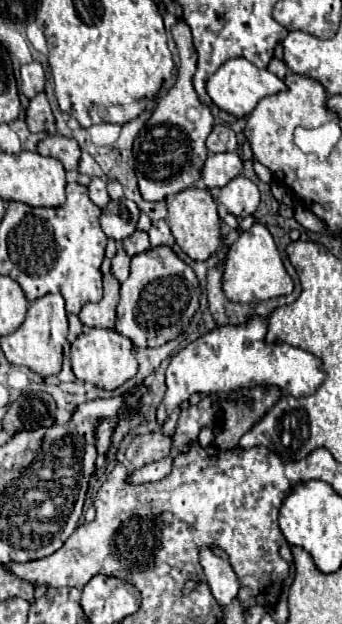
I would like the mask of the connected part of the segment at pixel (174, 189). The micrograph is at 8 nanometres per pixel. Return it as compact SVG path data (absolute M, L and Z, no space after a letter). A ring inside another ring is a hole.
M177 21L171 27L173 41L179 51L179 71L177 81L169 89L169 93L159 101L157 109L149 117L149 121L139 131L135 143L133 143L133 155L135 155L135 169L137 169L137 181L139 191L145 201L161 201L169 195L175 195L187 187L191 187L199 179L199 169L207 157L205 139L211 133L213 115L209 107L199 99L195 87L193 87L193 73L197 65L197 53L191 45L191 31L185 25L185 21ZM191 111L197 111L197 117L189 117Z

